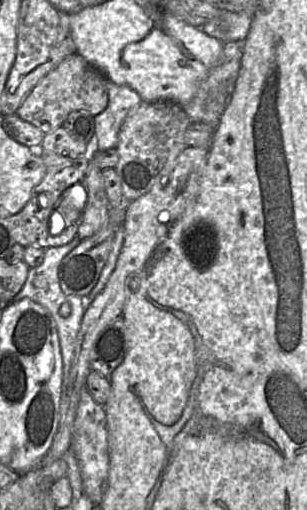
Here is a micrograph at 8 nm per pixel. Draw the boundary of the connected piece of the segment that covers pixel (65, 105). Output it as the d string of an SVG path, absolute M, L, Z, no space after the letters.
M70 54L26 95L16 113L44 134L52 132L63 125L72 111L85 110L93 116L104 111L108 105L107 80L81 55Z

